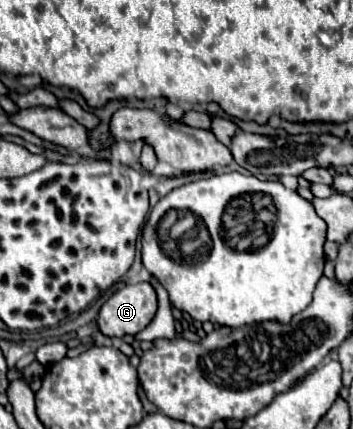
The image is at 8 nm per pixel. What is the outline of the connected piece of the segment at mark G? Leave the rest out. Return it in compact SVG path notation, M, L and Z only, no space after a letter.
M149 282L127 284L115 292L97 316L99 330L105 336L121 338L141 332L157 312L157 294Z

